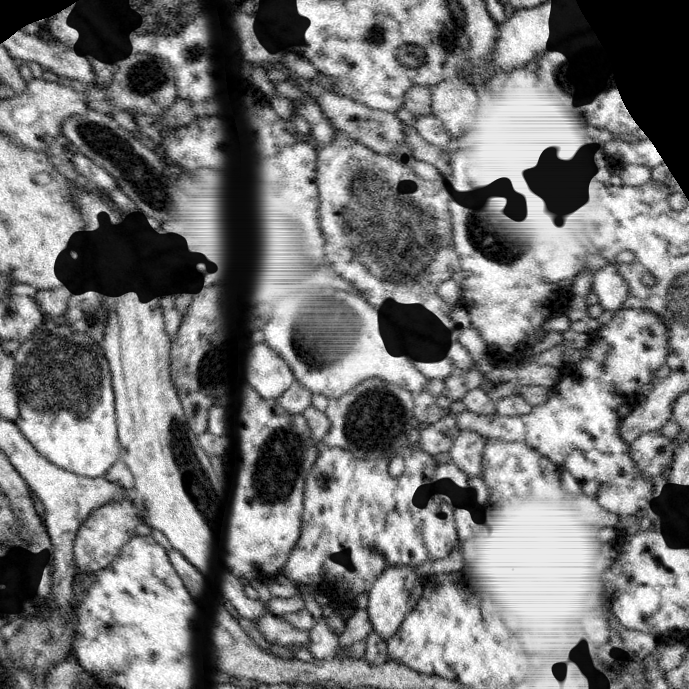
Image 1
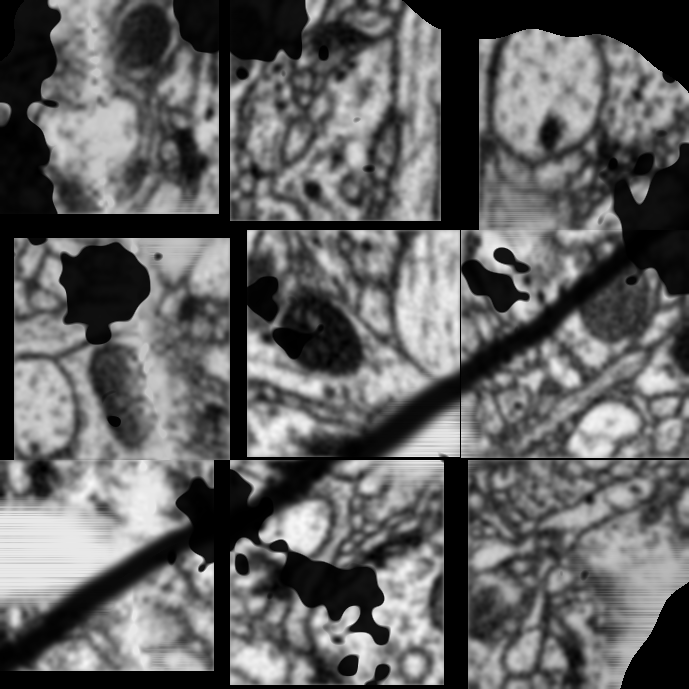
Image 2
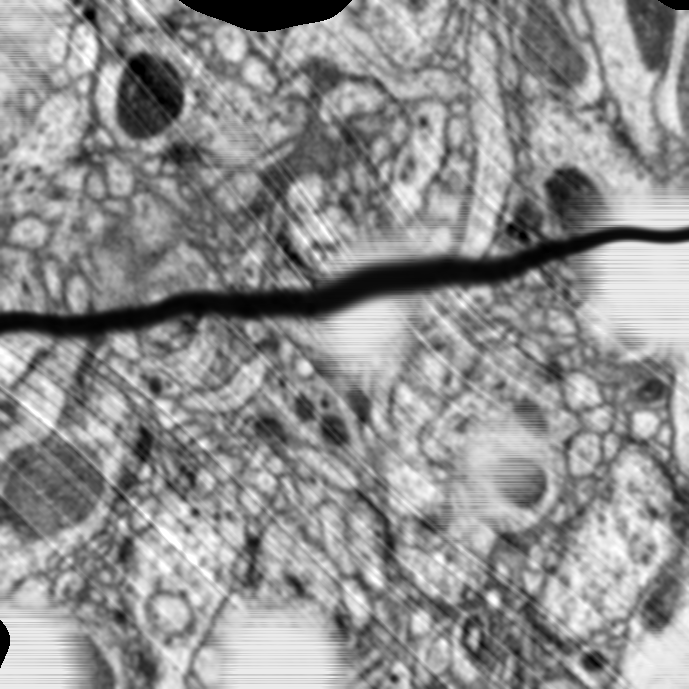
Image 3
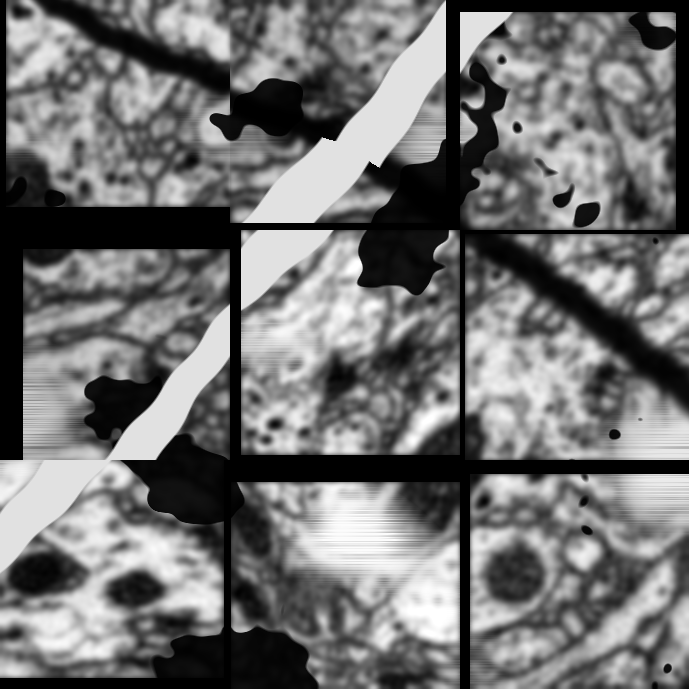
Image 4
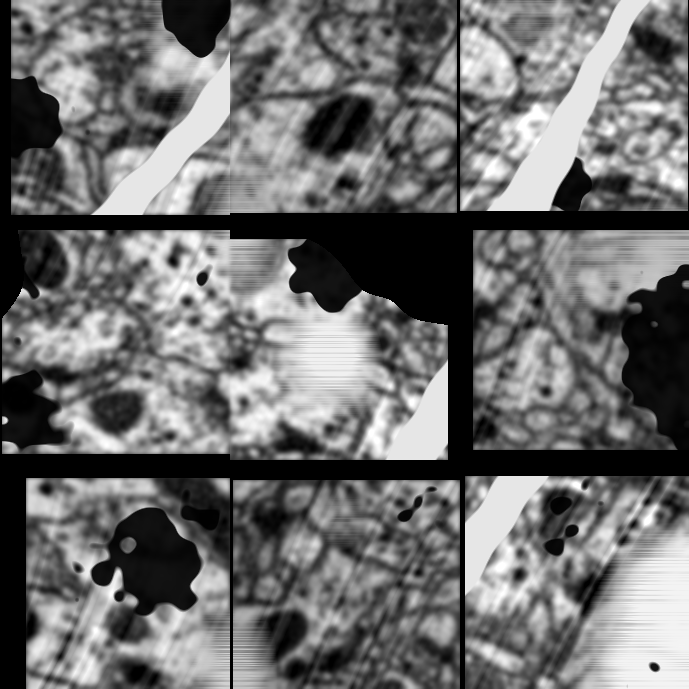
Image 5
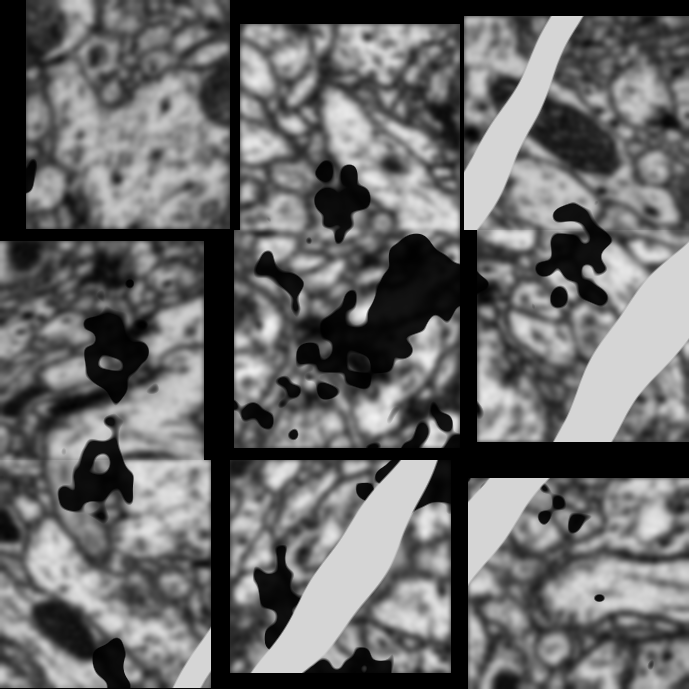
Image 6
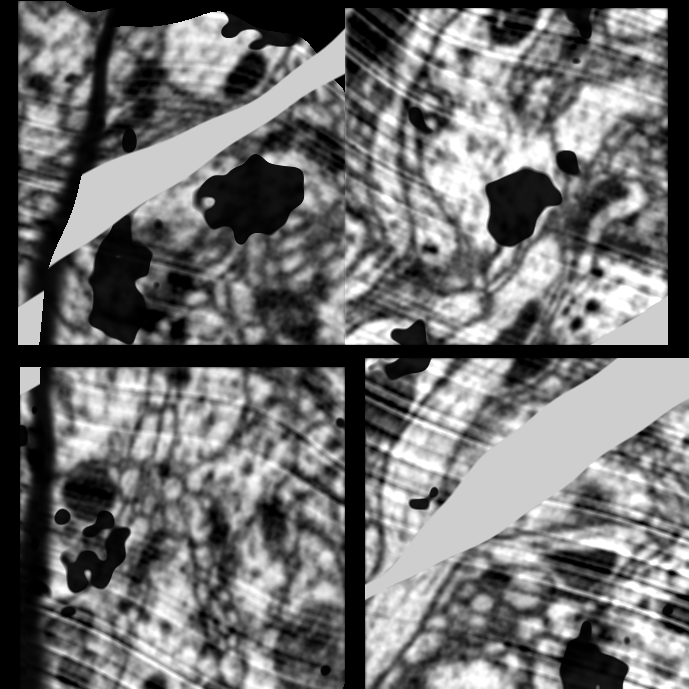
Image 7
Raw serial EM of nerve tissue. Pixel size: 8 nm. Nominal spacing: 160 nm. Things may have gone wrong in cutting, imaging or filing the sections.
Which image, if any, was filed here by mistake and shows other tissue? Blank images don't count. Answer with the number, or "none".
3

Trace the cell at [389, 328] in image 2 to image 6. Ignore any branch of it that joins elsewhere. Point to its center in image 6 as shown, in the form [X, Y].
[556, 648]

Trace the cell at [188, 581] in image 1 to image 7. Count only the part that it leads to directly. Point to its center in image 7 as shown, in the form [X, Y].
[502, 259]

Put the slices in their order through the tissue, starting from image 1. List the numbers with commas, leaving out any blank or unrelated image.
1, 7, 5, 4, 6, 2

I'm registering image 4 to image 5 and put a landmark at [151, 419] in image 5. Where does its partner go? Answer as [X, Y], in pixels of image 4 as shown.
[50, 180]

